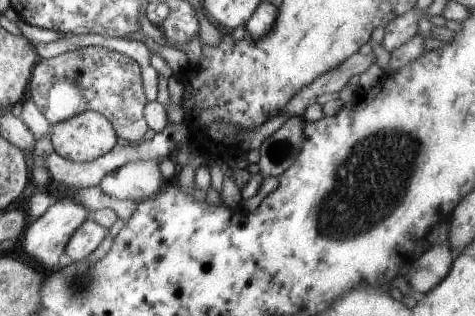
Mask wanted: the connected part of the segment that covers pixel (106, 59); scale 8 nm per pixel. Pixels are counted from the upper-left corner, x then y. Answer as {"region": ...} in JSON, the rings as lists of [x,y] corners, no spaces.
{"region":[[[89,45],[62,52],[48,59],[39,57],[28,84],[27,96],[37,105],[43,116],[48,118],[51,126],[85,111],[97,111],[109,119],[117,136],[125,138],[129,143],[142,142],[146,132],[150,129],[144,115],[148,100],[143,90],[141,67],[134,58],[126,54],[105,47]]]}

